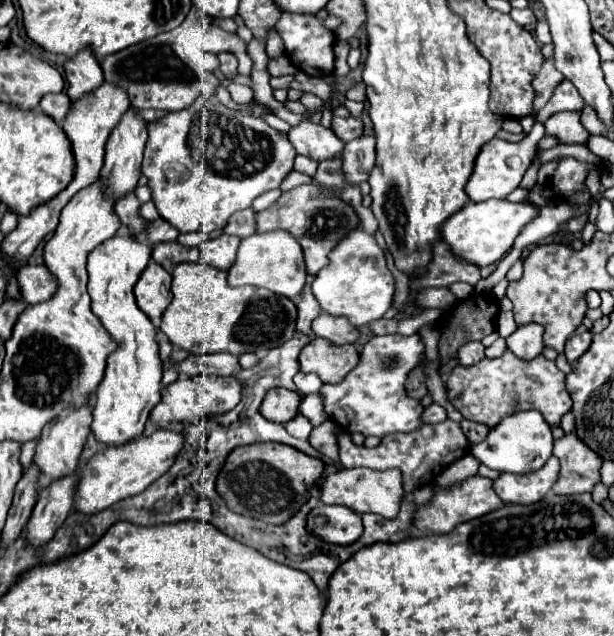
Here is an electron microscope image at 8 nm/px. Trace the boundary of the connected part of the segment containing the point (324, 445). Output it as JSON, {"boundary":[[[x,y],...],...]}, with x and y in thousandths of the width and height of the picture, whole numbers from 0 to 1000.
{"boundary":[[[537,659],[531,665],[524,665],[518,675],[508,675],[502,693],[528,719],[550,728],[550,690],[544,684],[544,665]]]}

